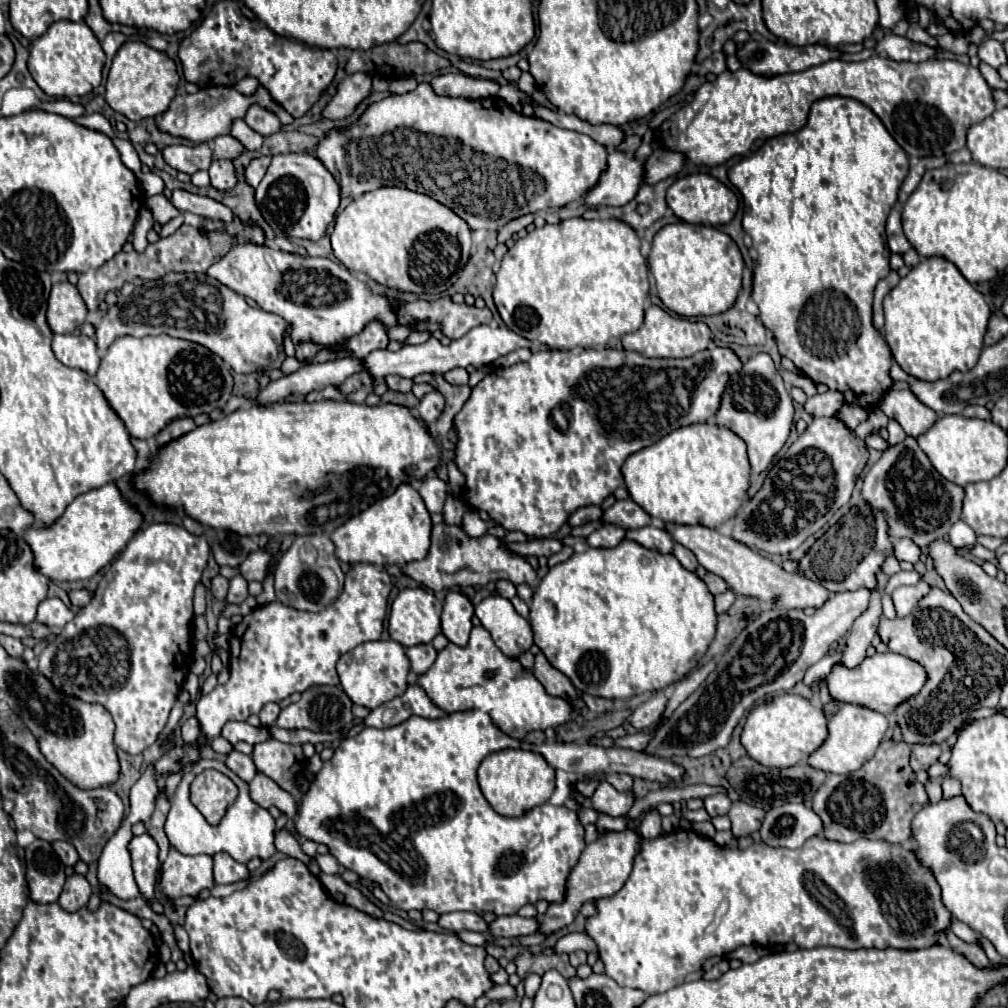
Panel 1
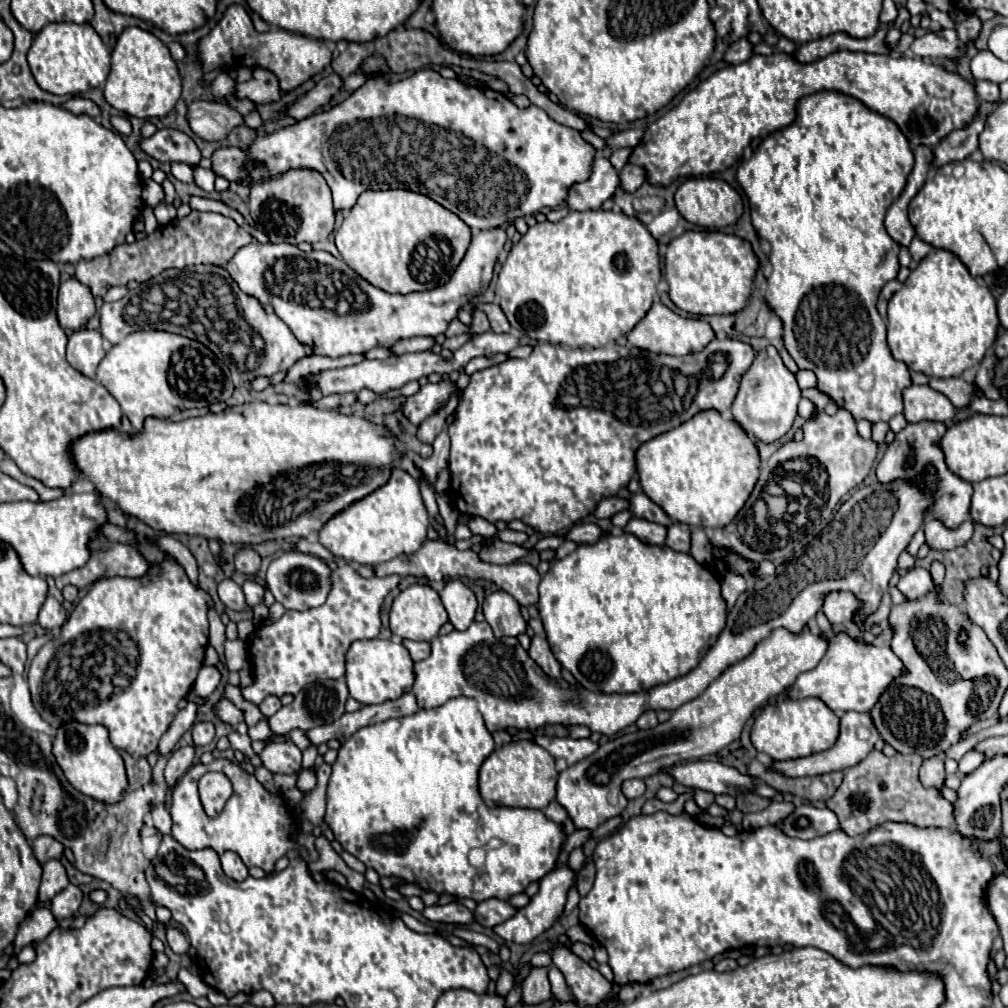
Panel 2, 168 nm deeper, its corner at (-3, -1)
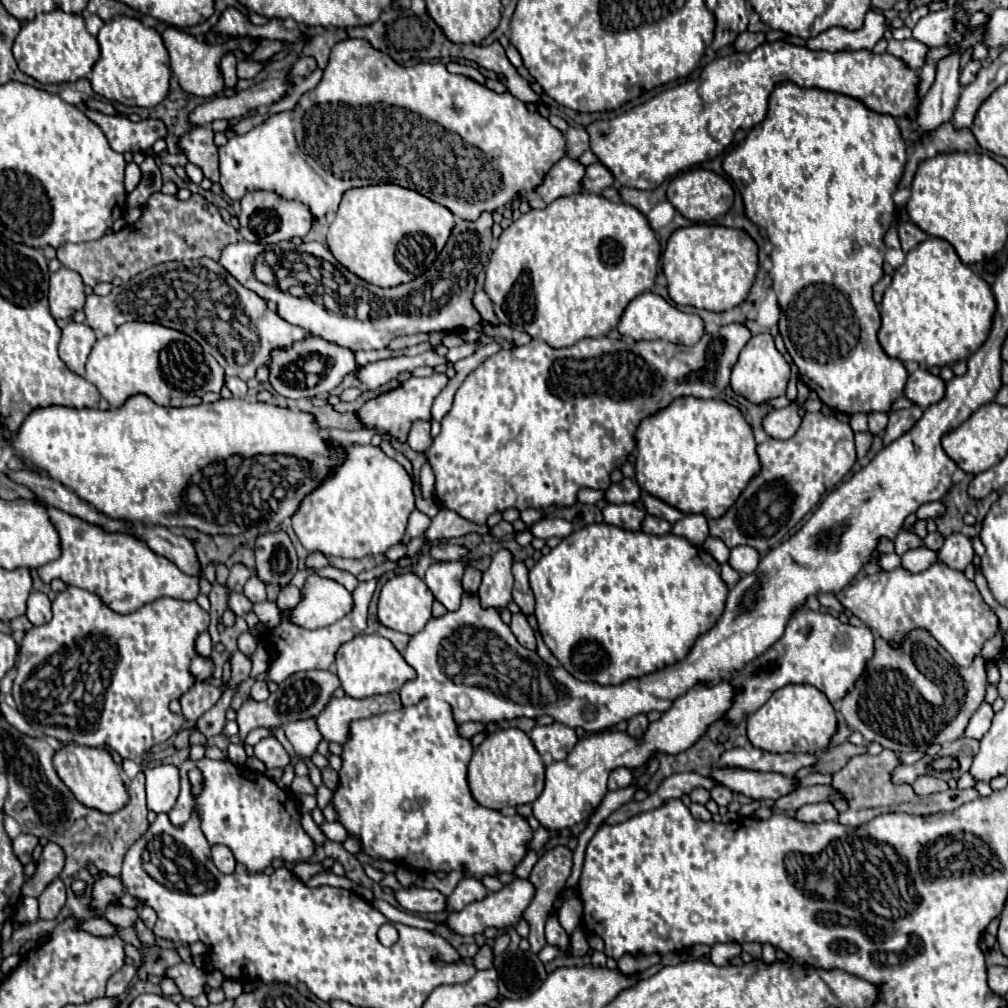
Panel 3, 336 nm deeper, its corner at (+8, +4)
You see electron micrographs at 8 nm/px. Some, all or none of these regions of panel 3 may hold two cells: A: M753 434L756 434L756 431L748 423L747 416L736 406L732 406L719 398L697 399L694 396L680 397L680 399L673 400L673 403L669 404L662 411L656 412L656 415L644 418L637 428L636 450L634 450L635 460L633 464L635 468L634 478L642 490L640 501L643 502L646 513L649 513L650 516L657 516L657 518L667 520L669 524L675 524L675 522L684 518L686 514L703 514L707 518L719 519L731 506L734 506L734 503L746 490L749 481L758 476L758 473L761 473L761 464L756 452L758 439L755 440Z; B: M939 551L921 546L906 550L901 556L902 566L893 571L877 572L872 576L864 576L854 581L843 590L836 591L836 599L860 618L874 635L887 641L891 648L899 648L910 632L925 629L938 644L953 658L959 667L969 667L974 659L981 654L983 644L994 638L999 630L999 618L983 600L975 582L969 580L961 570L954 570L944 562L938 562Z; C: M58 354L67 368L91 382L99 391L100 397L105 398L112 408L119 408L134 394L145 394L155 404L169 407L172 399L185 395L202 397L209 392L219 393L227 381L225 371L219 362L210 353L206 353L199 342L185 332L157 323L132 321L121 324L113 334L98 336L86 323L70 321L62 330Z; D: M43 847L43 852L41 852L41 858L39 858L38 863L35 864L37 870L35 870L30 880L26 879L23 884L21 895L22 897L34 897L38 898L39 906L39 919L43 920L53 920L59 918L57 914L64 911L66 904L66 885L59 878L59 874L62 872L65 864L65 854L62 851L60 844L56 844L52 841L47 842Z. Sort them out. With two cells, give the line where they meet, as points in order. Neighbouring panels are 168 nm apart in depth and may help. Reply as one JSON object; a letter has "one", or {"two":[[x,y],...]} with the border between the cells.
{"A":{"two":[[642,492],[647,491],[655,495],[666,503],[680,509],[685,514]]},"B":{"two":[[937,561],[931,563],[922,571],[913,572],[901,567]]},"C":{"two":[[97,335],[85,362],[84,376]]},"D":{"two":[[58,877],[55,877],[40,892],[38,897]]}}

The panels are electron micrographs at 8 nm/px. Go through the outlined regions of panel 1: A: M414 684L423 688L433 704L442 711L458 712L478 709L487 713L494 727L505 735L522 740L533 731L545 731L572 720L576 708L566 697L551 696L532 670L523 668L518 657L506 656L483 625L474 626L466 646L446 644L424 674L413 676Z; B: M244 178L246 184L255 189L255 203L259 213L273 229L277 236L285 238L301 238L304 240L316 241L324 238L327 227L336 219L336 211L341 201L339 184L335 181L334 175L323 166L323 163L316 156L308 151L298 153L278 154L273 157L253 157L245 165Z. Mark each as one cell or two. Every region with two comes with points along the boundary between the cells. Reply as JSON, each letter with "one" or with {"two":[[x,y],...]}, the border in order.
{"A":"one","B":{"two":[[272,157],[260,182],[253,188]]}}

